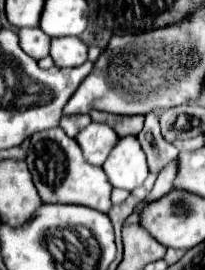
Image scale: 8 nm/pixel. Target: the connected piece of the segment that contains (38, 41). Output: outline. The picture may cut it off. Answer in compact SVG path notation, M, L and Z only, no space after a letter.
M38 27L18 29L18 43L20 43L22 51L36 61L46 57L50 51L50 37L44 35L44 31Z

